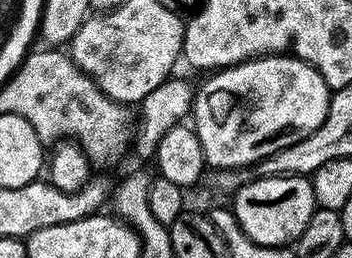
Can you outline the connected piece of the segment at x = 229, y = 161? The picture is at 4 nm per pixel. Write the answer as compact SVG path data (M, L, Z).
M264 55L261 57L253 57L250 61L241 62L240 65L228 65L226 69L212 72L208 77L211 78L209 78L203 86L200 87L199 85L197 92L194 94L193 128L197 135L197 139L201 143L204 162L206 162L212 170L246 170L248 168L247 165L251 165L251 167L258 166L259 162L265 160L269 155L273 155L277 151L281 151L293 143L303 141L309 135L313 135L313 131L317 131L317 127L321 127L321 123L325 123L325 115L329 111L332 90L328 89L325 79L321 79L321 75L318 71L307 61L300 59L300 57L292 57L290 55Z

